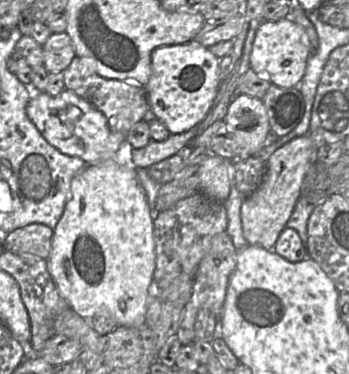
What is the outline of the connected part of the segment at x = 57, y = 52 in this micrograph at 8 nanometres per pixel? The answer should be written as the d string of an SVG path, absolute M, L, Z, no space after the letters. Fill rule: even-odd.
M66 32L52 33L43 47L43 66L49 73L63 72L76 56Z

